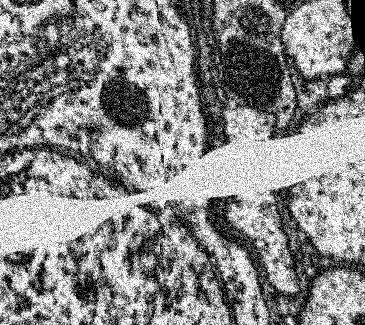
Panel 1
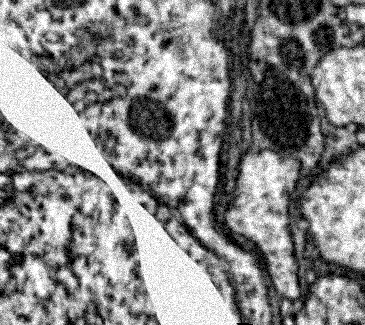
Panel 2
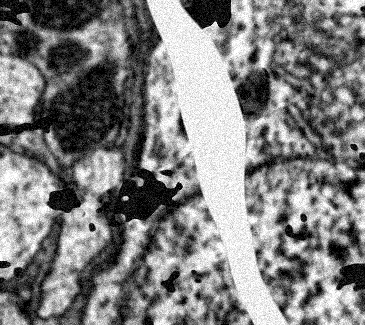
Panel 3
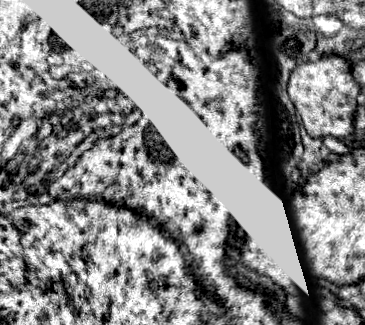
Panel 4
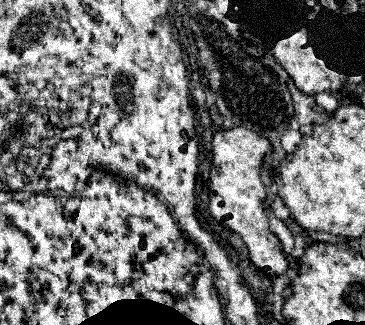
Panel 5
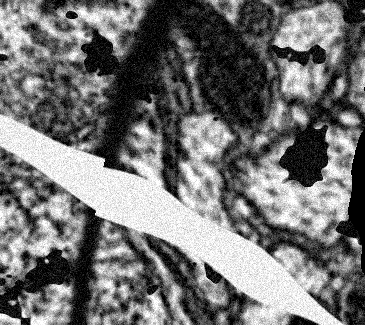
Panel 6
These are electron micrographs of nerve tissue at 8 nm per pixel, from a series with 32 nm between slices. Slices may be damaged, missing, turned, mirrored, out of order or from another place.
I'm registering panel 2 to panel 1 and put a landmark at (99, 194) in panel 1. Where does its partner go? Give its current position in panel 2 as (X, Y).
(107, 199)

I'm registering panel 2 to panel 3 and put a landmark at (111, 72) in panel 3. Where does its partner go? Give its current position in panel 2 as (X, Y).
(260, 69)

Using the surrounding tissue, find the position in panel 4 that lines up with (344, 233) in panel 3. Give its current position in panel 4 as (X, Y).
(36, 271)

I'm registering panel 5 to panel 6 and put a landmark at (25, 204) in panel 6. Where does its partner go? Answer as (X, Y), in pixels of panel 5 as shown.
(14, 218)

